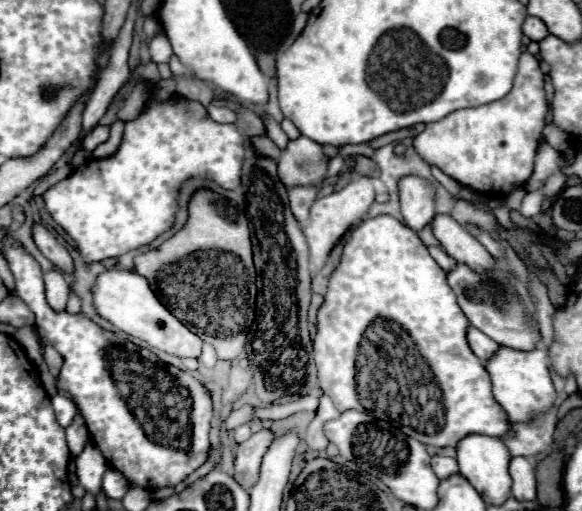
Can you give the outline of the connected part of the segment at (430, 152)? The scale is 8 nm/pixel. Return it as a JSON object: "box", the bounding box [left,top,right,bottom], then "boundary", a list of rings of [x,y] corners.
{"box":[414,52,546,194],"boundary":[[[522,52],[510,94],[484,106],[456,110],[438,122],[426,124],[424,132],[414,138],[414,148],[428,164],[438,166],[462,186],[482,194],[508,194],[532,176],[546,112],[544,74],[536,56]]]}

